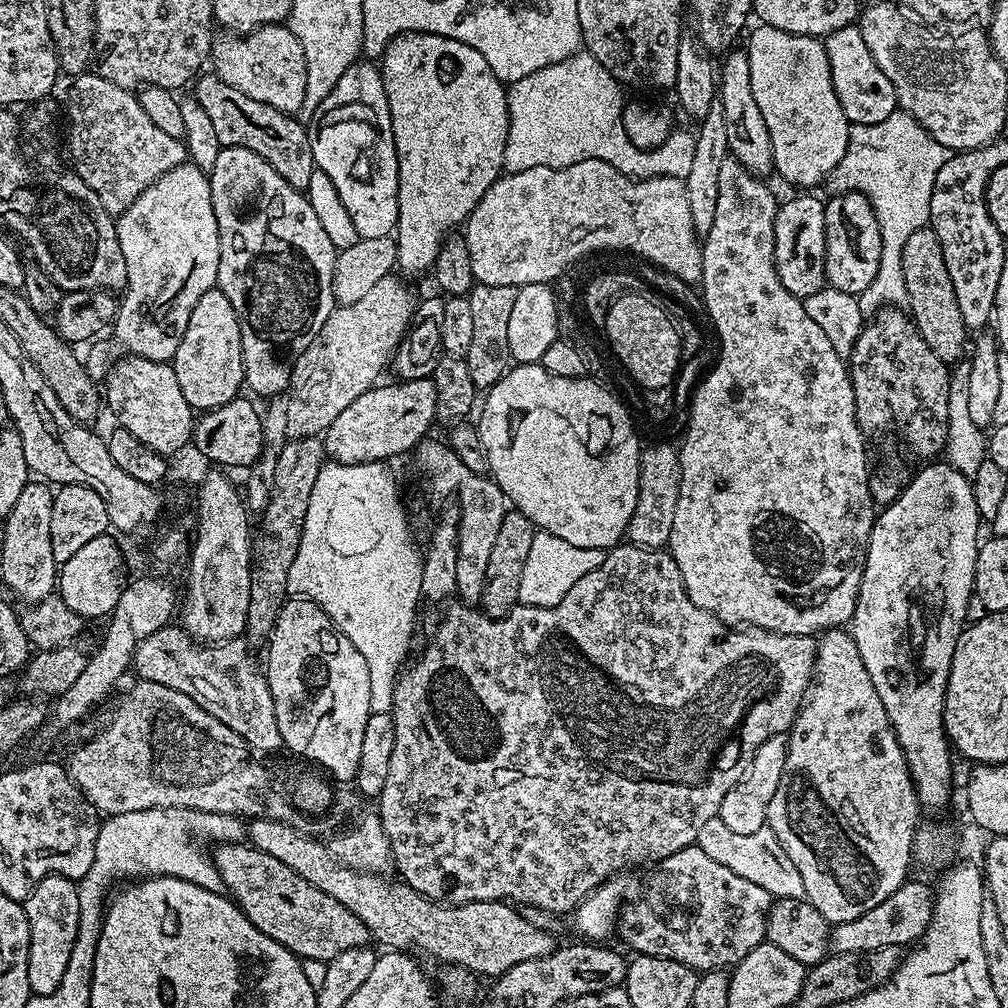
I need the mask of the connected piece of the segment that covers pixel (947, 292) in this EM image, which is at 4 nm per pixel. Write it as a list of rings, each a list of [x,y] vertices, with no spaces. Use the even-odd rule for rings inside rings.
[[[932,227],[914,230],[914,235],[906,238],[906,247],[902,249],[902,278],[906,278],[906,308],[920,337],[944,364],[955,365],[963,352],[965,355],[970,332],[962,322],[962,310],[958,310],[954,282],[950,282],[950,270],[946,270],[946,258],[942,258],[942,242],[938,242],[938,234],[934,234]]]

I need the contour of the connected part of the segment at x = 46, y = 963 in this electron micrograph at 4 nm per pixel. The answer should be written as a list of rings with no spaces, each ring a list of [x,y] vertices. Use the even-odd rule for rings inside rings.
[[[47,876],[34,886],[31,894],[22,901],[24,913],[30,922],[30,954],[28,955],[28,977],[32,996],[52,994],[62,982],[62,974],[66,974],[66,965],[70,962],[70,950],[74,950],[74,938],[78,938],[78,920],[80,906],[78,904],[77,881],[65,876]]]

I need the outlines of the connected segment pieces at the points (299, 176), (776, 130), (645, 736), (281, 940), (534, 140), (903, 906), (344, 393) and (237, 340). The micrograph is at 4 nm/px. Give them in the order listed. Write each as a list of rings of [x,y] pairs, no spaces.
[[[215,74],[201,75],[195,81],[194,99],[199,103],[218,134],[221,148],[245,148],[254,150],[258,158],[270,162],[290,186],[308,190],[312,184],[312,144],[308,140],[308,129],[295,115],[274,110],[266,102],[254,102],[254,98],[242,94],[242,90],[234,90],[234,86],[226,86],[222,78]]]
[[[757,23],[752,33],[749,31],[746,51],[750,62],[750,90],[754,90],[754,98],[758,102],[758,110],[762,110],[762,118],[766,122],[766,130],[770,130],[770,146],[772,147],[772,167],[775,175],[780,175],[788,184],[797,184],[797,189],[812,190],[815,184],[823,185],[836,169],[837,162],[848,145],[848,129],[850,127],[846,114],[842,110],[842,102],[838,102],[838,94],[834,94],[834,82],[830,74],[830,58],[824,49],[824,40],[815,36],[803,36],[802,34],[790,34],[786,30],[778,30],[769,24]]]
[[[621,542],[615,548],[607,549],[604,553],[602,566],[598,570],[590,570],[590,574],[578,578],[566,598],[554,606],[534,606],[533,604],[517,604],[511,608],[502,619],[495,620],[481,612],[479,607],[463,602],[452,602],[447,605],[444,617],[440,625],[432,632],[424,653],[401,671],[394,690],[392,699],[392,717],[394,718],[394,750],[390,754],[390,770],[386,774],[386,786],[382,786],[378,797],[378,815],[382,822],[382,830],[386,830],[386,838],[390,838],[390,850],[392,851],[392,864],[397,868],[399,879],[409,884],[414,891],[422,894],[430,901],[442,904],[469,904],[477,900],[502,900],[511,902],[516,906],[529,904],[532,908],[541,908],[544,912],[568,912],[575,909],[600,885],[613,879],[623,870],[627,864],[644,864],[647,860],[659,862],[665,860],[670,854],[678,854],[678,850],[688,848],[696,843],[698,830],[702,830],[702,822],[710,822],[710,818],[720,815],[722,798],[730,794],[730,790],[743,778],[758,746],[766,742],[766,738],[783,736],[791,729],[796,715],[800,712],[800,706],[804,703],[812,678],[816,670],[816,636],[803,636],[802,634],[778,634],[761,628],[749,628],[747,626],[729,626],[724,624],[717,616],[710,615],[706,610],[694,606],[684,589],[682,574],[678,574],[678,566],[674,562],[671,552],[658,548],[640,548],[631,542]]]
[[[220,842],[215,848],[216,852],[211,853],[212,863],[216,865],[220,883],[226,889],[227,895],[246,914],[246,918],[254,922],[254,926],[258,926],[262,934],[274,938],[274,942],[286,946],[286,950],[290,950],[301,960],[318,958],[330,961],[346,950],[363,948],[369,943],[368,931],[358,914],[350,914],[350,910],[346,910],[342,902],[330,898],[330,894],[322,894],[318,886],[310,886],[310,882],[306,882],[302,874],[294,874],[294,870],[290,870],[286,862],[278,862],[274,854],[266,854],[248,842]]]
[[[586,50],[514,82],[507,89],[508,137],[503,167],[508,172],[517,172],[534,166],[565,168],[578,162],[601,160],[638,180],[655,176],[684,180],[692,169],[695,135],[674,130],[657,148],[634,146],[622,126],[626,100],[620,97],[620,91],[620,81]]]
[[[915,878],[909,879],[901,888],[894,890],[886,902],[878,902],[874,910],[866,910],[862,918],[835,925],[830,932],[832,952],[862,954],[870,950],[882,950],[882,946],[894,946],[903,949],[904,944],[912,946],[923,937],[929,922],[932,920],[932,902],[934,892],[931,887],[919,884]]]
[[[395,275],[382,278],[374,282],[372,289],[366,290],[366,295],[359,302],[333,308],[330,318],[326,318],[326,326],[318,330],[314,342],[310,342],[310,346],[306,346],[306,350],[302,350],[302,354],[293,359],[292,377],[286,393],[288,405],[284,408],[284,428],[291,439],[320,436],[330,426],[330,422],[334,422],[334,418],[338,418],[338,414],[342,414],[342,410],[350,406],[350,402],[355,402],[361,394],[366,394],[366,390],[377,387],[381,379],[380,371],[386,368],[386,363],[408,330],[414,315],[412,292],[402,281],[396,279]]]
[[[220,287],[211,288],[198,298],[190,322],[186,322],[186,334],[182,334],[170,363],[174,374],[178,374],[178,386],[186,402],[194,410],[221,408],[241,395],[245,387],[242,334],[238,314],[234,314],[230,298],[222,294]]]

